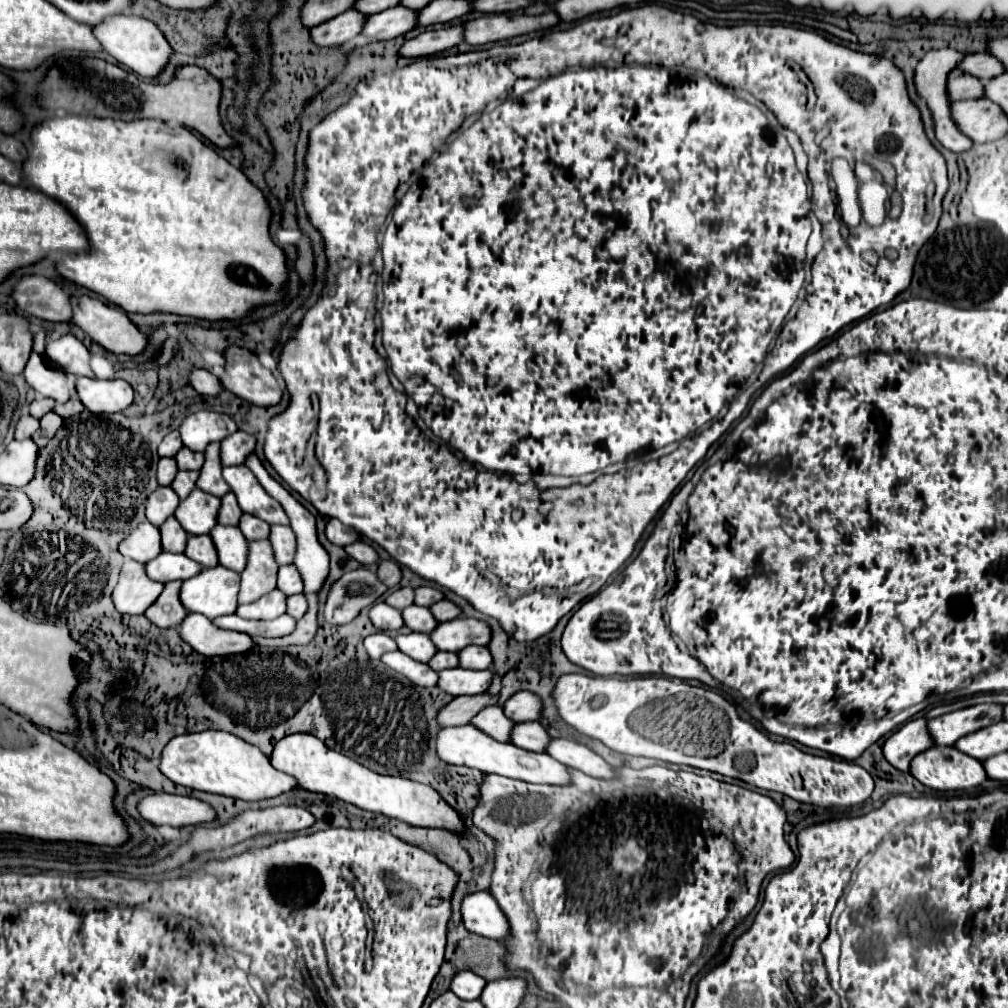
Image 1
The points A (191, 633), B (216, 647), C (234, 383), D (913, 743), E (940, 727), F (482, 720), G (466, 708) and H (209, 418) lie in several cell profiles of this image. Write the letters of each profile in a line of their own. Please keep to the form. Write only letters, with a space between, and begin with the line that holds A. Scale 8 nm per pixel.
A B
C
D
E
F
G
H

